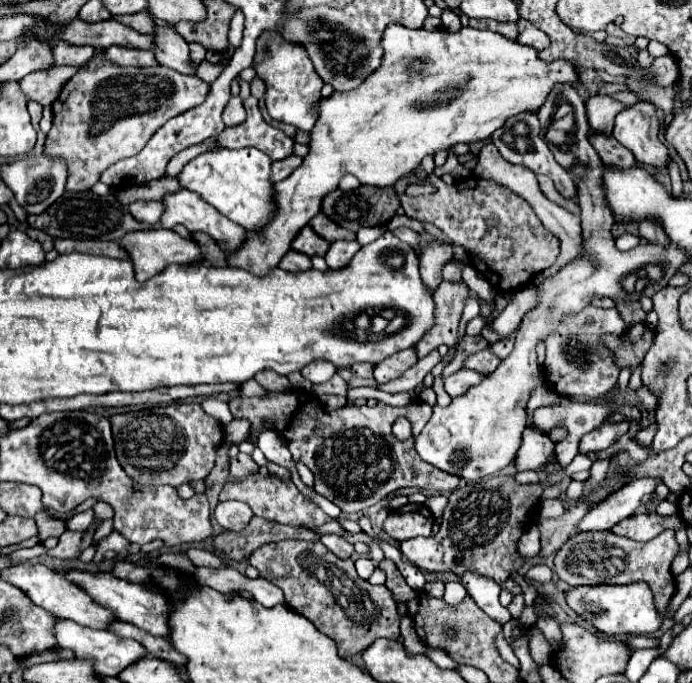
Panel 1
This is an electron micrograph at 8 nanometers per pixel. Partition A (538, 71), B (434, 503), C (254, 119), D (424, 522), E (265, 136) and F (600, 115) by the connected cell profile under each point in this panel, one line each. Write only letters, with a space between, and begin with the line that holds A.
A
B
C E
D
F

